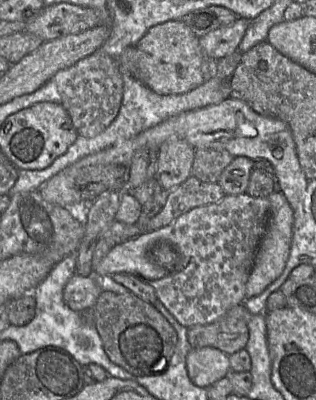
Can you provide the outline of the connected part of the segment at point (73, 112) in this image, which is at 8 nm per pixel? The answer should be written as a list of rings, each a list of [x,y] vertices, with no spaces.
[[[102,50],[58,71],[51,79],[61,96],[78,135],[92,138],[103,131],[118,115],[123,99],[123,78],[119,60]]]

